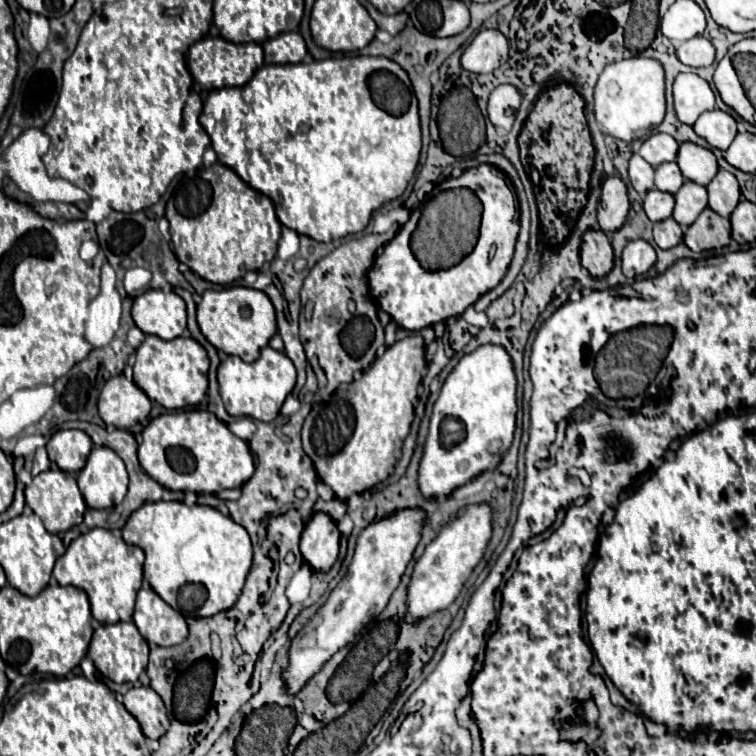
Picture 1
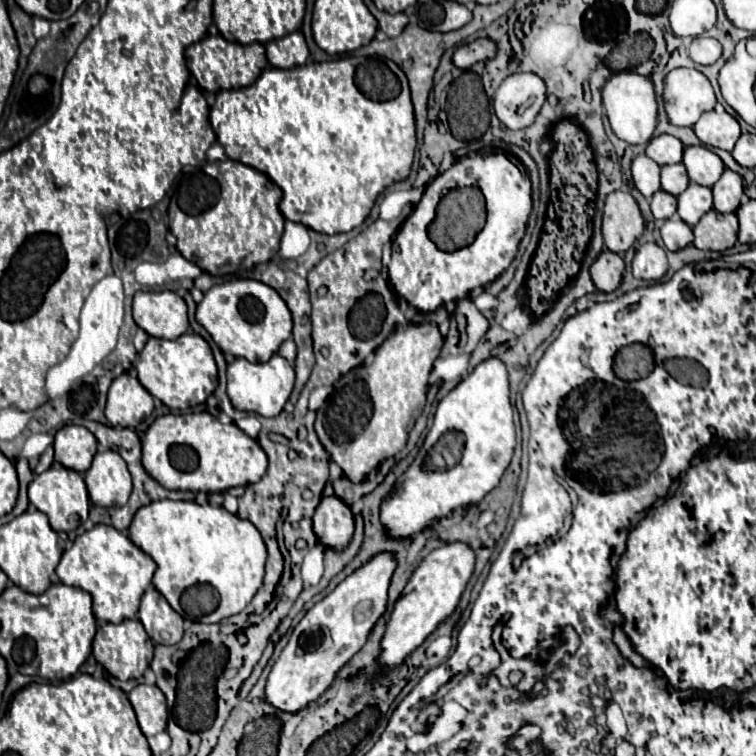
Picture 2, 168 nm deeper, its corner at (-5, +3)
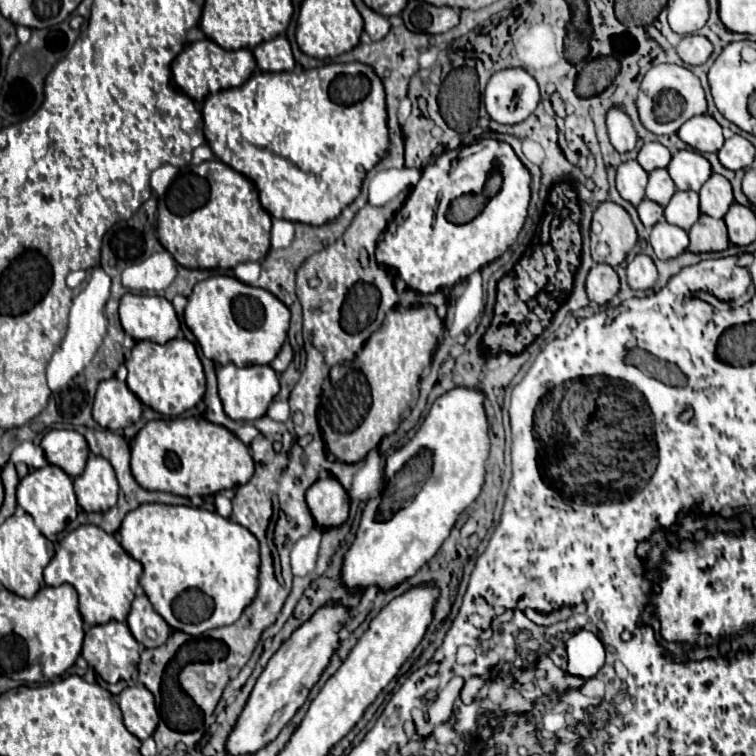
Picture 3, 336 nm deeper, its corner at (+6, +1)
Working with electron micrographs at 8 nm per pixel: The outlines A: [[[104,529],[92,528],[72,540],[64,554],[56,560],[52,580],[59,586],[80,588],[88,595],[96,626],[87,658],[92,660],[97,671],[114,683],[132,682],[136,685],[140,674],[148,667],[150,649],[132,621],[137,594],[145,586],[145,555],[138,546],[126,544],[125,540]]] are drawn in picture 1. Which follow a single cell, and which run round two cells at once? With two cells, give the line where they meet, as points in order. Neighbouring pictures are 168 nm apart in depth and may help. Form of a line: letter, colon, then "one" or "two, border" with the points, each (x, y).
A: two, border (131, 621), (113, 623), (96, 624)

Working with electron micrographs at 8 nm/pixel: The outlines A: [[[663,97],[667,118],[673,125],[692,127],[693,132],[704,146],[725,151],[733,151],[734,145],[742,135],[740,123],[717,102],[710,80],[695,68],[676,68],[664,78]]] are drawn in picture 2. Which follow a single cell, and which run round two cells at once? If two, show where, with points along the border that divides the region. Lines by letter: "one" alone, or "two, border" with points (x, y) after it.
A: two, border (718, 102), (712, 109), (703, 112), (692, 126)

